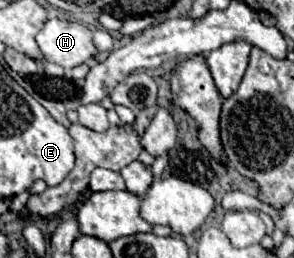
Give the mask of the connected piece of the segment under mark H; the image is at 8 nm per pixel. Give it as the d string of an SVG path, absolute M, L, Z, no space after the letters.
M50 18L36 34L36 42L42 56L62 68L74 68L98 54L92 44L92 30L82 22Z

